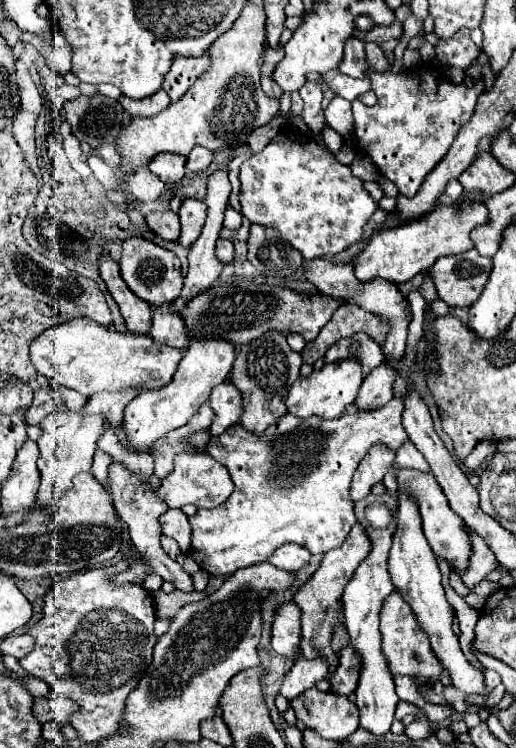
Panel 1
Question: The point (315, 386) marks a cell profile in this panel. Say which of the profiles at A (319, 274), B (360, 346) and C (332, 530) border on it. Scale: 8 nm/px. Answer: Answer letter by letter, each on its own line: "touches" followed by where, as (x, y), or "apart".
A: apart
B: touches (349, 358)
C: touches (319, 416)

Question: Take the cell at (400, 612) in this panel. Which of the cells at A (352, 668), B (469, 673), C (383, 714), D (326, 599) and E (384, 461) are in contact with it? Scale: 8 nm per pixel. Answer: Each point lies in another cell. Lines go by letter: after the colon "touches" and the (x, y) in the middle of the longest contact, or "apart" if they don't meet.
A: apart
B: touches (420, 626)
C: touches (381, 634)
D: apart
E: apart

